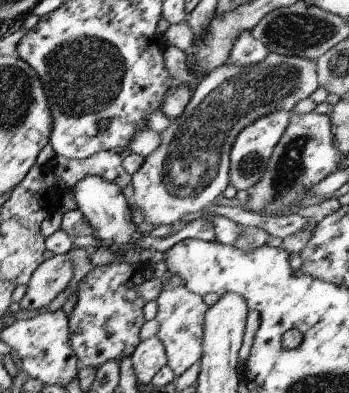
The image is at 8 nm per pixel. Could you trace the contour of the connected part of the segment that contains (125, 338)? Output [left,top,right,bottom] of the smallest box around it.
[66,263,146,368]

